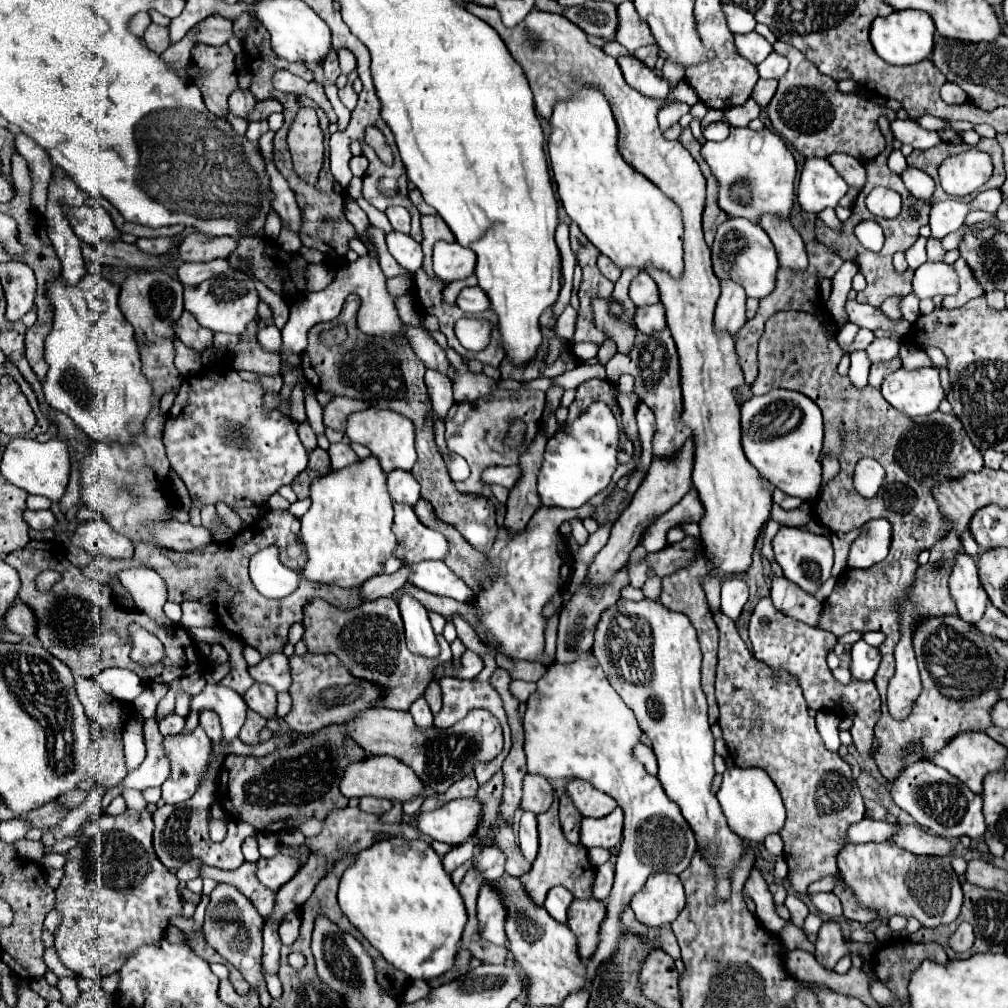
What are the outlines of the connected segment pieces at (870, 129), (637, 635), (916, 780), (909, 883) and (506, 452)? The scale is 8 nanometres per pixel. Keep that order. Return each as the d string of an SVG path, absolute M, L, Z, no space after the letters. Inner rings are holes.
M776 42L774 50L788 58L788 72L778 80L778 90L766 114L772 128L784 136L804 158L830 156L834 152L850 154L860 162L878 156L884 150L884 138L878 128L878 118L886 114L886 108L860 98L856 94L842 94L830 76L824 76L814 68L794 46Z
M646 598L640 602L618 600L600 616L592 654L622 702L634 712L642 732L648 736L658 758L658 780L668 798L680 806L682 816L694 830L699 849L716 870L716 894L720 900L725 900L725 894L731 890L732 868L740 860L744 846L728 828L718 800L710 792L714 778L714 738L708 724L706 698L700 688L702 654L694 626L684 614L664 608L660 602ZM648 664L652 664L650 682ZM648 700L658 704L648 704Z
M916 762L902 770L900 776L890 784L890 798L898 808L906 810L920 826L928 828L936 836L968 836L976 840L982 838L986 832L982 816L982 796L974 794L964 784L960 786L960 780L956 780L944 768L938 768L930 762Z
M890 842L848 844L838 854L838 870L844 884L854 892L860 906L876 912L880 924L886 924L898 914L904 918L916 918L924 928L936 928L958 918L962 888L948 856L930 856L928 862L930 864L922 868L918 856L898 850L898 846L890 846Z
M520 388L520 390L496 390L484 398L478 398L474 402L454 402L452 408L446 414L446 446L460 454L468 466L470 466L470 478L464 482L456 482L456 490L462 494L480 494L482 490L482 470L488 466L514 466L518 464L518 456L524 450L524 444L532 442L538 422L542 418L544 410L544 392L540 390L530 390L530 388ZM514 420L524 422L526 434L524 434L524 444L510 448L506 446L506 436L510 430L510 424Z

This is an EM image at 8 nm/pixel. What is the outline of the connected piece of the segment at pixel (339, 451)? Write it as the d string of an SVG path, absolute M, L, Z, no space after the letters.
M330 444L328 448L330 460L332 460L332 470L342 470L358 462L358 456L348 444Z

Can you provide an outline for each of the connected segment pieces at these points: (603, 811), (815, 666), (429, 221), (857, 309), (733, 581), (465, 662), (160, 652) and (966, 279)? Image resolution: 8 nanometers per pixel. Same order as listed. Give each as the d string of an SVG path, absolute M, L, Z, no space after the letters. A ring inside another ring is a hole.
M570 780L566 784L566 794L568 794L568 798L572 800L572 804L578 808L578 812L582 816L602 818L602 816L610 814L616 808L614 798L610 798L608 794L596 790L586 780Z
M768 596L756 604L748 630L750 630L752 654L770 668L784 668L790 674L794 674L800 680L804 698L812 710L830 710L842 718L850 718L852 720L850 732L854 744L862 758L870 758L874 724L880 718L880 696L874 682L862 682L852 678L850 684L842 684L832 676L832 670L826 664L826 656L832 650L832 646L836 646L838 642L836 636L826 630L806 626L804 622L798 622L794 618L786 618L780 610L774 608Z
M438 214L422 216L422 248L424 248L424 268L428 272L428 276L434 278L434 274L430 272L430 258L432 258L432 246L438 240L444 242L454 242L454 234L450 232L450 228L446 226L446 222L440 218Z
M848 300L846 302L846 314L848 320L860 328L868 328L868 330L896 330L900 336L908 334L910 324L906 320L898 320L898 322L890 322L880 308L874 308L870 304L860 304L856 300Z
M728 578L722 584L722 614L730 620L738 620L748 600L748 586L742 578Z
M466 650L466 652L462 654L460 664L462 664L462 668L460 668L460 672L458 672L458 678L474 678L474 676L478 676L478 674L482 672L482 668L484 668L482 658L480 658L478 654L470 652L470 650Z
M136 623L128 627L132 634L130 658L144 666L154 666L164 660L164 647L160 640Z
M958 258L952 266L954 266L954 270L956 270L958 278L960 278L960 290L958 290L958 294L948 296L948 298L942 300L942 308L948 308L948 310L960 308L960 306L964 306L968 300L978 298L978 296L984 294L982 286L978 286L978 282L974 282L974 278L972 278L966 262L962 262L962 258Z

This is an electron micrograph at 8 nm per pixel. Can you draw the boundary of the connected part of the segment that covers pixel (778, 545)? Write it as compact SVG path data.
M786 528L778 530L778 534L772 540L772 546L774 546L774 560L780 564L784 576L790 582L798 584L804 592L814 594L830 578L834 554L832 554L832 544L826 536L802 532L800 528Z

